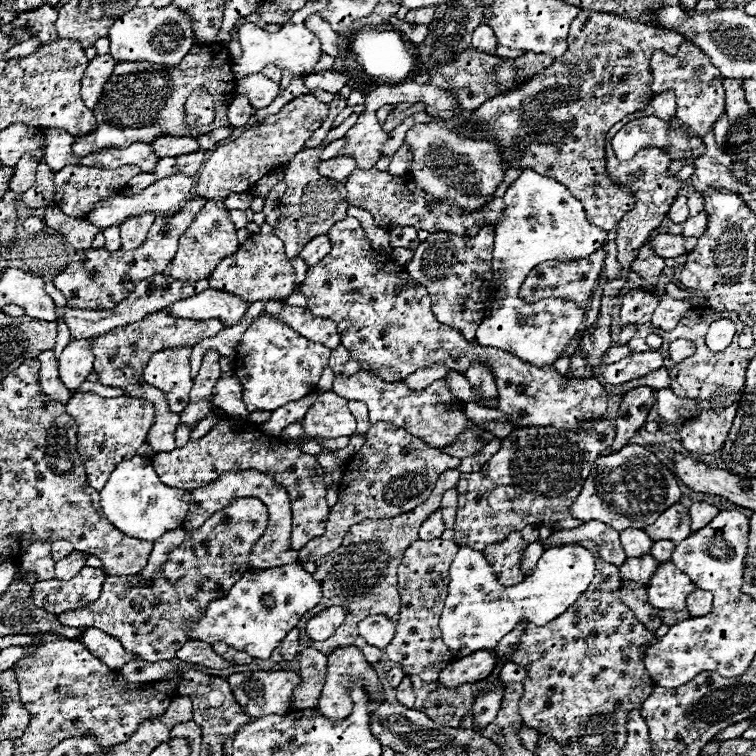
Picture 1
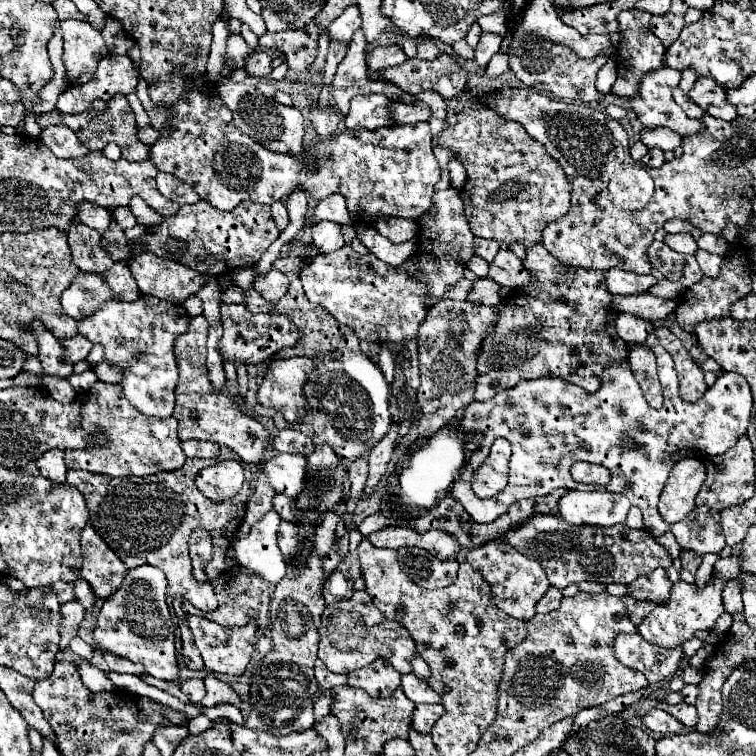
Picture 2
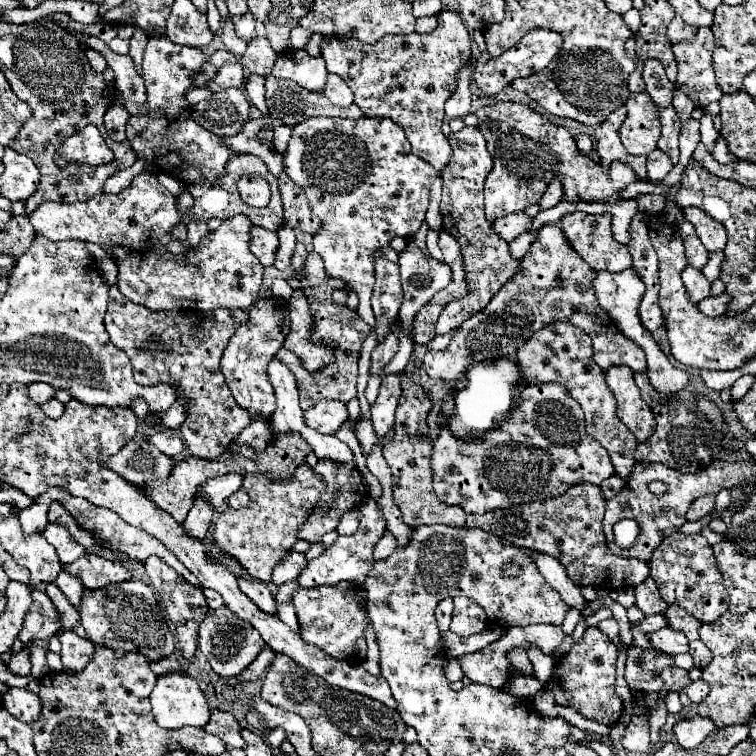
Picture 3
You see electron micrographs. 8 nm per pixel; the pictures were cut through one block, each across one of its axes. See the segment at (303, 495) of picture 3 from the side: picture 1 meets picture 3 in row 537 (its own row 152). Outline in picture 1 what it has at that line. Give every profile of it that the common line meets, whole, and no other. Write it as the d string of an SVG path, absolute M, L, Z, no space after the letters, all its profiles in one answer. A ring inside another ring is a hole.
M312 94L298 96L298 100L286 104L276 116L254 124L236 140L214 150L206 158L204 168L196 174L198 196L206 200L224 200L230 192L248 192L266 172L288 164L294 154L304 148L306 140L314 134L314 130L322 126L326 116L328 106L324 102L318 102Z

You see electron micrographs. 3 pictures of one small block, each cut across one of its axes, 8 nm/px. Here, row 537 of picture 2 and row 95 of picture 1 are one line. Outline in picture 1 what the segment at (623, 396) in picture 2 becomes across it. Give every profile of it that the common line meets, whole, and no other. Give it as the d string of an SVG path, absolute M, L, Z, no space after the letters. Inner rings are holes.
M692 42L680 44L676 56L670 56L662 50L654 50L650 60L652 84L650 90L654 96L674 90L676 94L676 118L686 136L704 138L716 124L716 120L724 114L724 88L722 88L722 74L718 68L712 66L710 58Z

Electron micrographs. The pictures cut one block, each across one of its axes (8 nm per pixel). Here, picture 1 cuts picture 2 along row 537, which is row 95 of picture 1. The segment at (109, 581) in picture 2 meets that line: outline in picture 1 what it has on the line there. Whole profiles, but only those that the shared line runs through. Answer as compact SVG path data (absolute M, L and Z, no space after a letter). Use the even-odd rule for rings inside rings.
M102 54L102 56L94 56L84 72L82 78L82 90L80 96L86 102L86 106L92 110L102 94L102 88L106 84L106 80L110 78L110 72L114 70L116 60L110 54Z

